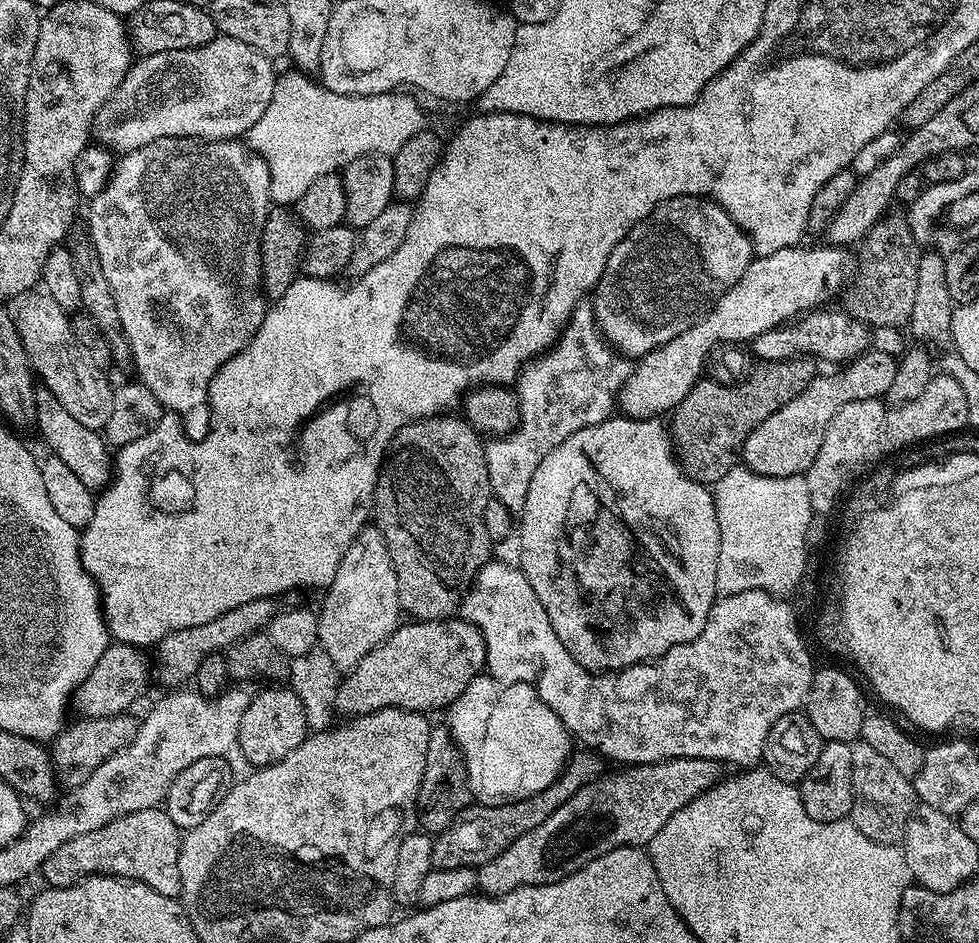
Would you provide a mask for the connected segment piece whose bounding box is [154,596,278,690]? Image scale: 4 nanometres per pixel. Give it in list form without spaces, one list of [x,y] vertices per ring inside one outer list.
[[[263,596],[254,602],[246,602],[242,606],[234,606],[234,610],[226,610],[226,614],[222,614],[222,618],[214,618],[214,622],[205,622],[202,626],[190,626],[186,630],[178,630],[177,632],[170,632],[167,636],[161,637],[156,648],[156,664],[154,660],[154,672],[160,675],[160,680],[165,684],[165,689],[172,690],[177,686],[184,686],[184,684],[195,677],[198,666],[207,655],[215,652],[223,653],[228,648],[232,647],[234,643],[240,639],[248,638],[250,635],[256,633],[263,633],[267,629],[268,623],[276,616],[278,605],[275,599]]]

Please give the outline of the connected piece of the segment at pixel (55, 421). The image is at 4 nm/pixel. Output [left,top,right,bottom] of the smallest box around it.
[34,386,114,490]

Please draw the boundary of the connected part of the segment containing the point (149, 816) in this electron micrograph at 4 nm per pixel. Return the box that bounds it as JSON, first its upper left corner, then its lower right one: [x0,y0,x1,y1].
[42,807,181,898]

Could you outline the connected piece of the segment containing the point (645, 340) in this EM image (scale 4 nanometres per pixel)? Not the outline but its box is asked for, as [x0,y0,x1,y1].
[590,196,753,358]

